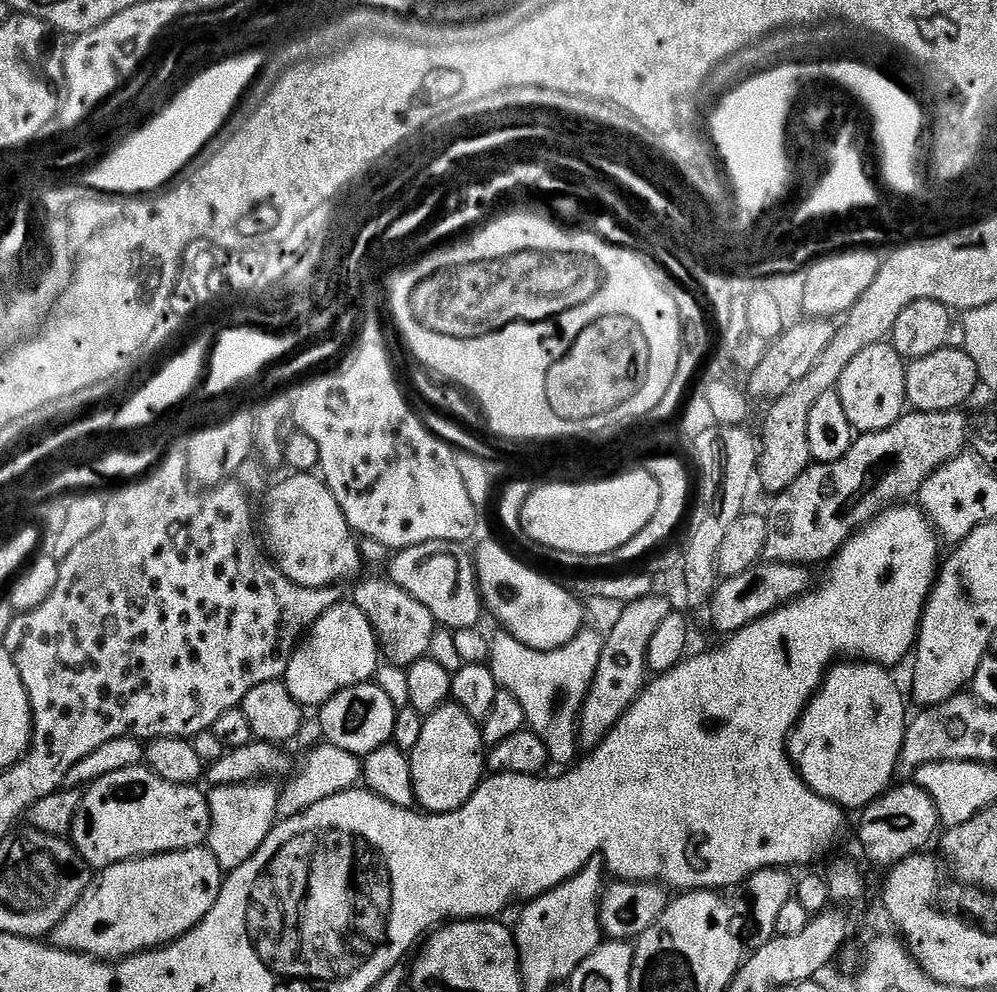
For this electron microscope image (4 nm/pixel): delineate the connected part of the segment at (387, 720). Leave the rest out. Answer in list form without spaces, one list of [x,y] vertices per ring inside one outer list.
[[[374,682],[350,686],[334,694],[325,704],[319,705],[318,712],[318,719],[324,731],[323,739],[356,757],[366,757],[384,744],[392,743],[396,707],[394,702],[390,702],[390,697]]]

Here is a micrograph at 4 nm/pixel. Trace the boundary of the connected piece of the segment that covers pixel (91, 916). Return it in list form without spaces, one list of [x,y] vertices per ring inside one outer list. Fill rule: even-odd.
[[[206,846],[124,860],[93,875],[86,894],[78,898],[74,910],[51,932],[51,943],[113,962],[140,952],[151,952],[194,930],[194,926],[210,914],[221,883],[218,858],[214,858]]]

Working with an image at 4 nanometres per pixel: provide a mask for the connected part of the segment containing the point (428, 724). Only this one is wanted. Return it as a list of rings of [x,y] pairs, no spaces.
[[[453,702],[427,713],[422,734],[410,754],[410,774],[416,801],[425,813],[458,810],[476,793],[486,776],[486,745],[481,725]]]

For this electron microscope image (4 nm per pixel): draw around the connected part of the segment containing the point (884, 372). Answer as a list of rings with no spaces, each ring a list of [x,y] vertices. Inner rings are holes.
[[[890,342],[866,346],[866,350],[862,350],[862,354],[855,356],[854,362],[850,362],[850,366],[846,366],[846,370],[842,373],[840,381],[836,383],[834,391],[842,398],[846,418],[850,418],[852,427],[857,433],[886,430],[890,426],[894,426],[894,422],[898,422],[900,416],[905,415],[908,404],[905,367],[905,360],[898,354],[898,350],[894,350],[894,346]]]

